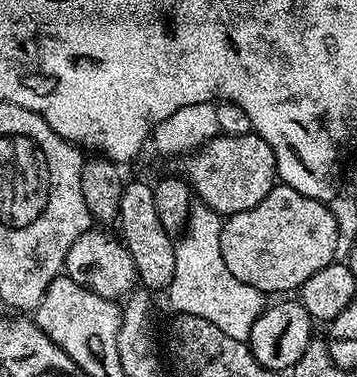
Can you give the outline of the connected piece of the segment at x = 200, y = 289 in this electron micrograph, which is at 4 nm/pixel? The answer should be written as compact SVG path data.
M188 225L182 238L175 246L175 274L167 289L167 295L177 308L175 310L182 315L203 318L239 342L248 341L250 326L267 306L264 293L241 282L227 269L221 252L220 225Z

